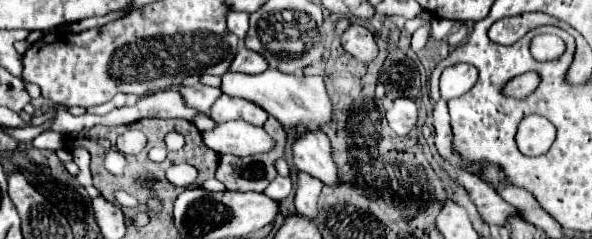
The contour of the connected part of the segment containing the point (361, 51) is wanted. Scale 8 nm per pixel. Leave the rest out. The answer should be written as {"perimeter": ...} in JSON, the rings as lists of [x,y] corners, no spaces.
{"perimeter":[[[352,23],[342,35],[342,47],[360,63],[372,63],[378,57],[378,45],[374,33],[360,23]]]}

